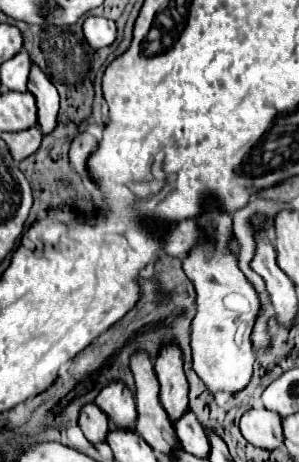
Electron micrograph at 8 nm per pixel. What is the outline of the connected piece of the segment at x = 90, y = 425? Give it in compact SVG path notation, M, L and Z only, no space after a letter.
M90 403L90 405L82 407L80 419L78 419L78 427L82 429L84 437L92 445L96 445L96 443L106 441L106 435L108 435L108 417L94 403Z

